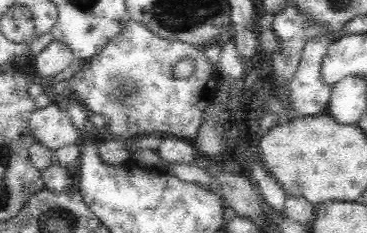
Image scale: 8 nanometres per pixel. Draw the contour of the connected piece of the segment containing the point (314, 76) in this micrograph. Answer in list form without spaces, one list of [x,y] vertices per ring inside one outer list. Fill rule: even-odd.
[[[323,36],[317,42],[309,42],[303,50],[299,70],[291,82],[291,98],[297,116],[315,116],[327,112],[335,86],[323,80],[323,60],[327,56],[329,42]]]

